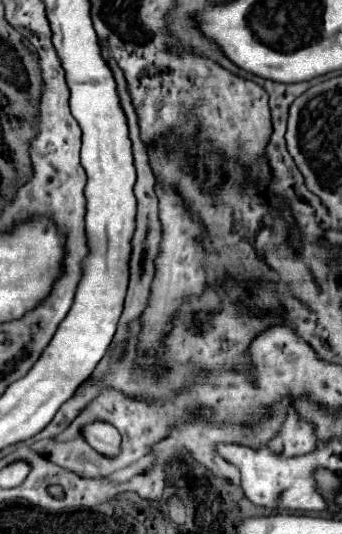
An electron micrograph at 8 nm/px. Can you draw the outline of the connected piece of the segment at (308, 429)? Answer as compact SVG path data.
M289 407L289 415L283 423L283 429L279 433L279 437L275 437L269 443L269 449L277 455L283 457L299 457L299 455L307 455L315 449L315 431L311 423L303 423L295 409Z

